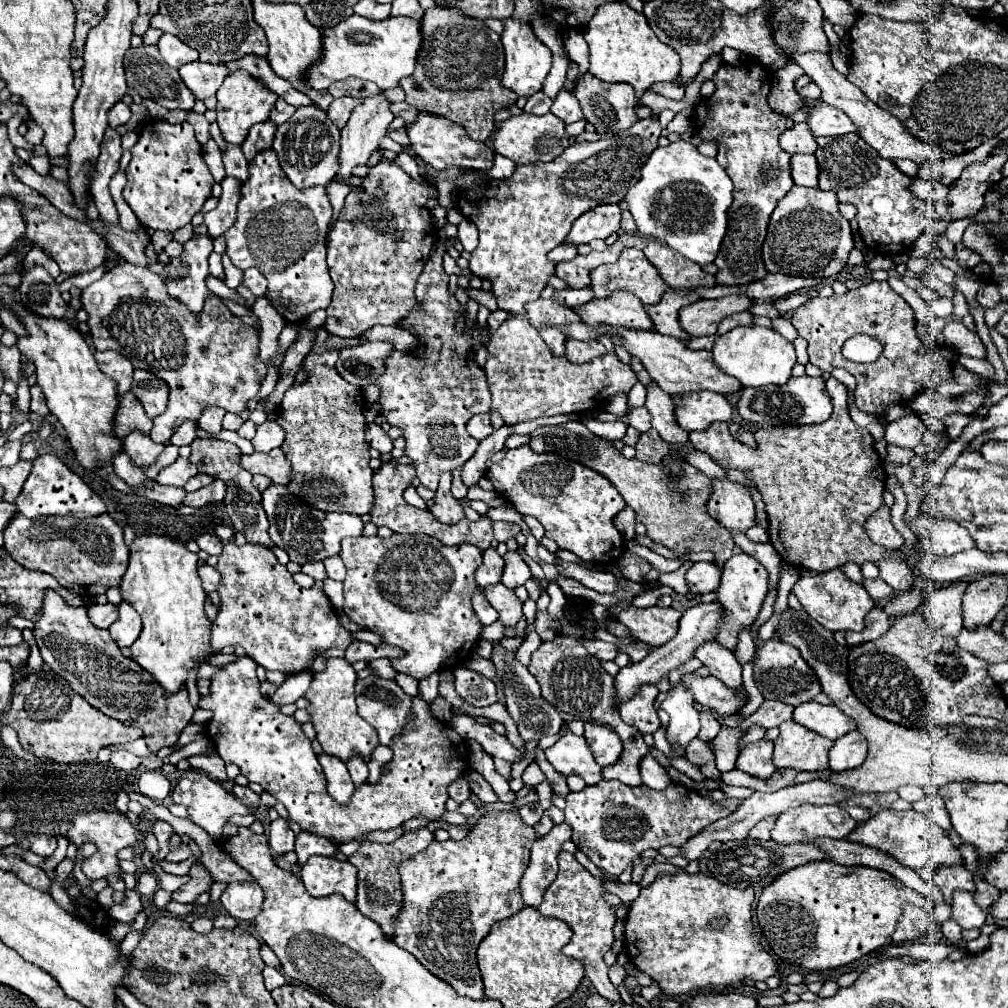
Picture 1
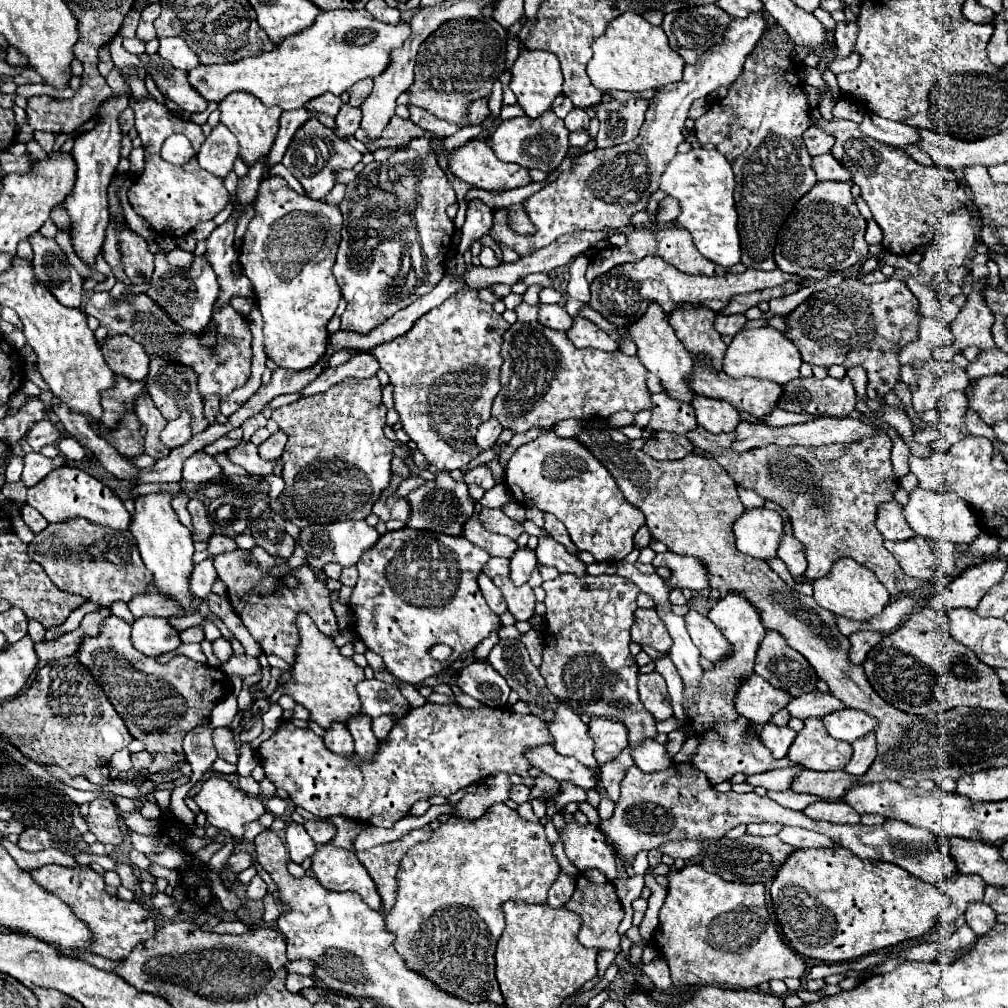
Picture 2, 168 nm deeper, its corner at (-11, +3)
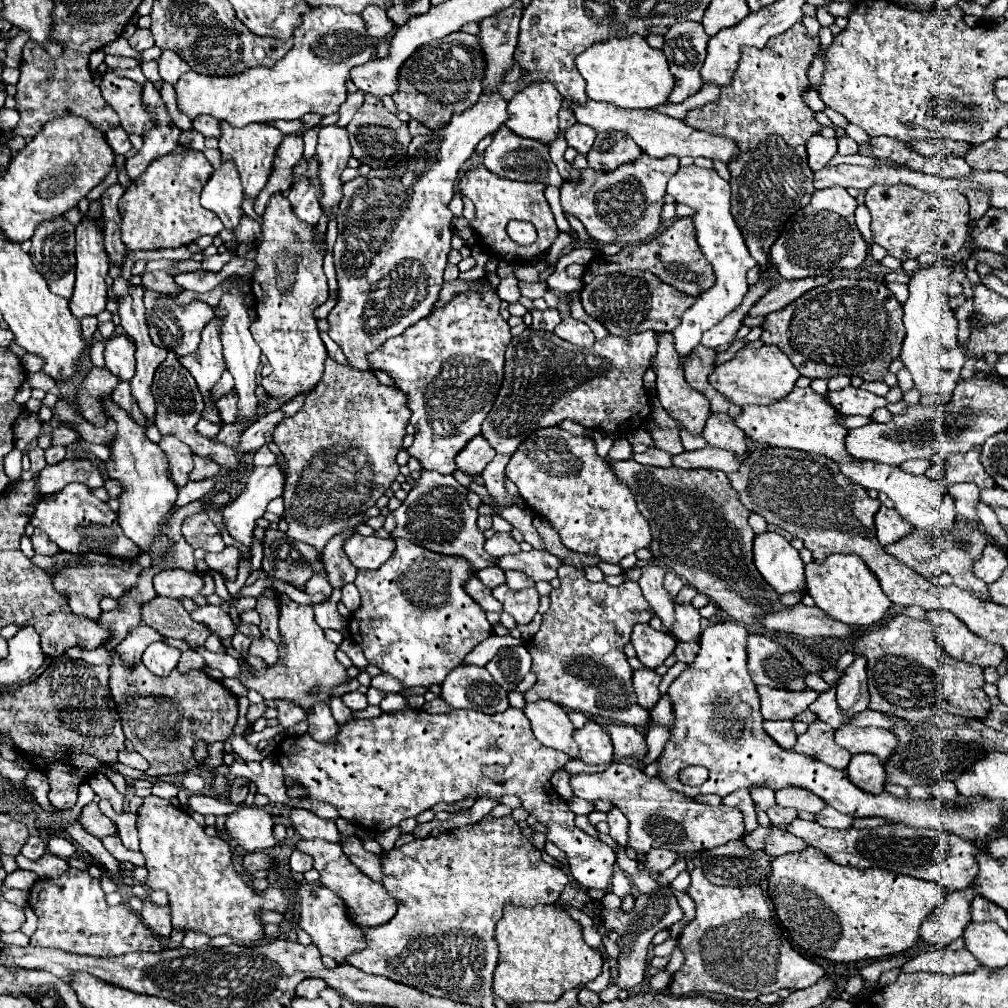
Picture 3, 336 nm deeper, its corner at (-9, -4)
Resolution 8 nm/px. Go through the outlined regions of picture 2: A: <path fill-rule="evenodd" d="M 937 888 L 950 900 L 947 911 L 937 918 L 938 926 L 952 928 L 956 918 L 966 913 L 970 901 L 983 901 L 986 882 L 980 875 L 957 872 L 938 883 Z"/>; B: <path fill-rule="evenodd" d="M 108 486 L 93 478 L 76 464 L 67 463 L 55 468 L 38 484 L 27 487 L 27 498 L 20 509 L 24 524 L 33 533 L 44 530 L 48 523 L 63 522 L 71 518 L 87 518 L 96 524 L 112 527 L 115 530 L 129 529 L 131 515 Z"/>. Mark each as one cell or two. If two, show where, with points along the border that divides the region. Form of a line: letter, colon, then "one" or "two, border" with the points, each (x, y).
A: one
B: two, border (25, 503), (31, 505), (49, 522)

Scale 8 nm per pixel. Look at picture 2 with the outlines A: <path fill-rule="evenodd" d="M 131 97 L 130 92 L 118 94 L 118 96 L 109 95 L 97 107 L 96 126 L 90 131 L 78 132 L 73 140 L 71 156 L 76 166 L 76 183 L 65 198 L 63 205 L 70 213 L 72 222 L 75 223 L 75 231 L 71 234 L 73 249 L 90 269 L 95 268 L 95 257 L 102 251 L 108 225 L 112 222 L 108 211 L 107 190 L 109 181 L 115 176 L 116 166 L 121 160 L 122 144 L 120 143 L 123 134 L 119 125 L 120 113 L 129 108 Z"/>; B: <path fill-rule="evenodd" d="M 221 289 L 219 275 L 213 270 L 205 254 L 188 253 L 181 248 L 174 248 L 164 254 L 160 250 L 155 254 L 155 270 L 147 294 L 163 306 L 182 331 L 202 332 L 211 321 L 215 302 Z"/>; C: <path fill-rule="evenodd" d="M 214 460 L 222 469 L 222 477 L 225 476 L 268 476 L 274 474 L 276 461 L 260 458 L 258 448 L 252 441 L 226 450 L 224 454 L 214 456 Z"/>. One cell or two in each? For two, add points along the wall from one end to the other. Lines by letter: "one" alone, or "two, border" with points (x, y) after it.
A: one
B: two, border (164, 254), (164, 259), (171, 266), (178, 267), (188, 266), (193, 255)
C: two, border (224, 453), (234, 463), (238, 463), (252, 474)

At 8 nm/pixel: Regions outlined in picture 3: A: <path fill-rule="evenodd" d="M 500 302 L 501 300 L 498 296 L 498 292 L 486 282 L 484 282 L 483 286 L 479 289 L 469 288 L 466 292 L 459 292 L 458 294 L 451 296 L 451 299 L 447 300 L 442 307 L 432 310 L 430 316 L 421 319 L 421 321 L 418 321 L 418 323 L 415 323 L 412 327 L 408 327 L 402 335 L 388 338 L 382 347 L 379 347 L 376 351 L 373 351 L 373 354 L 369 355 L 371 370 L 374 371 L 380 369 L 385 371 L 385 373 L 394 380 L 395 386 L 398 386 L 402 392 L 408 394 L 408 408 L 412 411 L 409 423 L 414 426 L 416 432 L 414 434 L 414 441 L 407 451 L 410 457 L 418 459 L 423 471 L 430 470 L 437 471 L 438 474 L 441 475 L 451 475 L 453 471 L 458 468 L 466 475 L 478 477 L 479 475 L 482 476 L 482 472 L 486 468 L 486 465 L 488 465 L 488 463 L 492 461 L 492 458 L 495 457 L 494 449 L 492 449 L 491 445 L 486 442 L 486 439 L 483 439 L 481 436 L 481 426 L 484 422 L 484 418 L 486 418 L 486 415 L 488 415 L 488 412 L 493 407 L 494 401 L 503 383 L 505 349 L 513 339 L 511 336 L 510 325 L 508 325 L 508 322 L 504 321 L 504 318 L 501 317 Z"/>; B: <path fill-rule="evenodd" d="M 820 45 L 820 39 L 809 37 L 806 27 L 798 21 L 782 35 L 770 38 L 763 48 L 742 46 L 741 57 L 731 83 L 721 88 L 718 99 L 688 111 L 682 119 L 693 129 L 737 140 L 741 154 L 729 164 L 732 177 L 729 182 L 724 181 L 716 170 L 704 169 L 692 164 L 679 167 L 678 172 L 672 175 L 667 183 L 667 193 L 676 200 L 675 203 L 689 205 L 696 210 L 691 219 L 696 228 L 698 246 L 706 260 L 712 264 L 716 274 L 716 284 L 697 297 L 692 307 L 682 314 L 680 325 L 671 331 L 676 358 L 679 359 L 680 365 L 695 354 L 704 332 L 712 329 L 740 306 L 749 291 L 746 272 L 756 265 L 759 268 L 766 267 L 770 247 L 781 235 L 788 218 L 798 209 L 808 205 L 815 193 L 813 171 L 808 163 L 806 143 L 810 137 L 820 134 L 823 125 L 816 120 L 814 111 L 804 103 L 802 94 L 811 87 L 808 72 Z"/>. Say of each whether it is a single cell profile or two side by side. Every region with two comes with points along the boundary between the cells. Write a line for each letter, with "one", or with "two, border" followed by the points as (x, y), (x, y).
A: two, border (480, 435), (476, 434), (454, 456), (456, 468)
B: two, border (729, 182), (731, 216), (737, 224), (749, 254), (757, 264)

